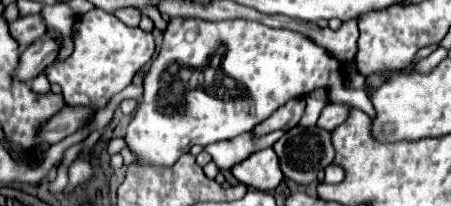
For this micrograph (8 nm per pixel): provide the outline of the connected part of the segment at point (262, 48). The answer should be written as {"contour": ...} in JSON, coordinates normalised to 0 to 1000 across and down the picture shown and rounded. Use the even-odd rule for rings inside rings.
{"contour":[[[377,92],[364,150],[364,218],[341,277],[328,364],[319,374],[315,510],[302,529],[284,636],[279,704],[302,752],[306,801],[381,811],[395,762],[426,704],[461,704],[488,675],[514,675],[550,646],[581,578],[594,578],[612,529],[643,481],[674,471],[696,432],[723,432],[736,500],[767,500],[803,529],[825,578],[834,568],[829,510],[803,432],[776,432],[763,413],[754,306],[732,277],[723,238],[692,189],[652,150],[603,141],[568,102],[439,102],[439,92]],[[439,364],[439,422],[426,422],[421,374]]]}

